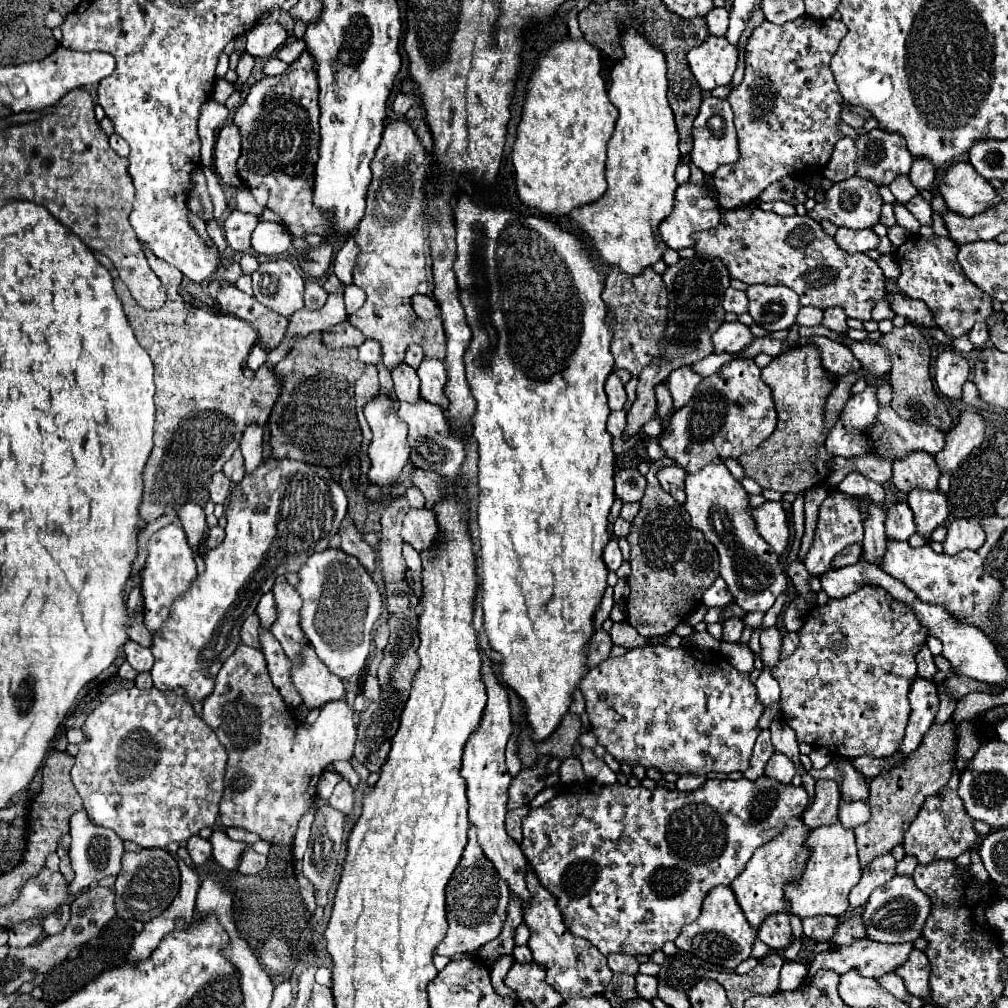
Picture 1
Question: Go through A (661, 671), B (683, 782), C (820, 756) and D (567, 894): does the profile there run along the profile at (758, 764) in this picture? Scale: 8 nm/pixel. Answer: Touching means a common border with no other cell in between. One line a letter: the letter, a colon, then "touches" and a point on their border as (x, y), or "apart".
A: touches (752, 751)
B: apart
C: apart
D: touches (752, 779)

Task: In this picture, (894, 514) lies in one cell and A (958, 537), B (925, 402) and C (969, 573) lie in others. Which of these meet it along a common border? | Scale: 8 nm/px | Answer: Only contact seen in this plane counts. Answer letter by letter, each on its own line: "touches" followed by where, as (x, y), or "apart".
A: apart
B: apart
C: touches (897, 540)

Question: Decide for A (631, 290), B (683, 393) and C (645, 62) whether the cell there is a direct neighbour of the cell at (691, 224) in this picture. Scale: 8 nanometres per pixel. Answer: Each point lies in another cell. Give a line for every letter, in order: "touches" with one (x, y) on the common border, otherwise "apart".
A: apart
B: apart
C: touches (666, 217)

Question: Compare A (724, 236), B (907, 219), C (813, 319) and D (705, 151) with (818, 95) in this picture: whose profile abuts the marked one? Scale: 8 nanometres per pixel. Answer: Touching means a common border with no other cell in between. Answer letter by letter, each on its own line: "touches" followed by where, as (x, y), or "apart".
A: touches (741, 206)
B: apart
C: apart
D: touches (736, 139)

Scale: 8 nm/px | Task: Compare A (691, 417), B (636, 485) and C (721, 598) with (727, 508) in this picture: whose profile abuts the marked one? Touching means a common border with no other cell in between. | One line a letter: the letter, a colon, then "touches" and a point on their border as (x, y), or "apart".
A: touches (705, 465)
B: apart
C: touches (727, 588)

